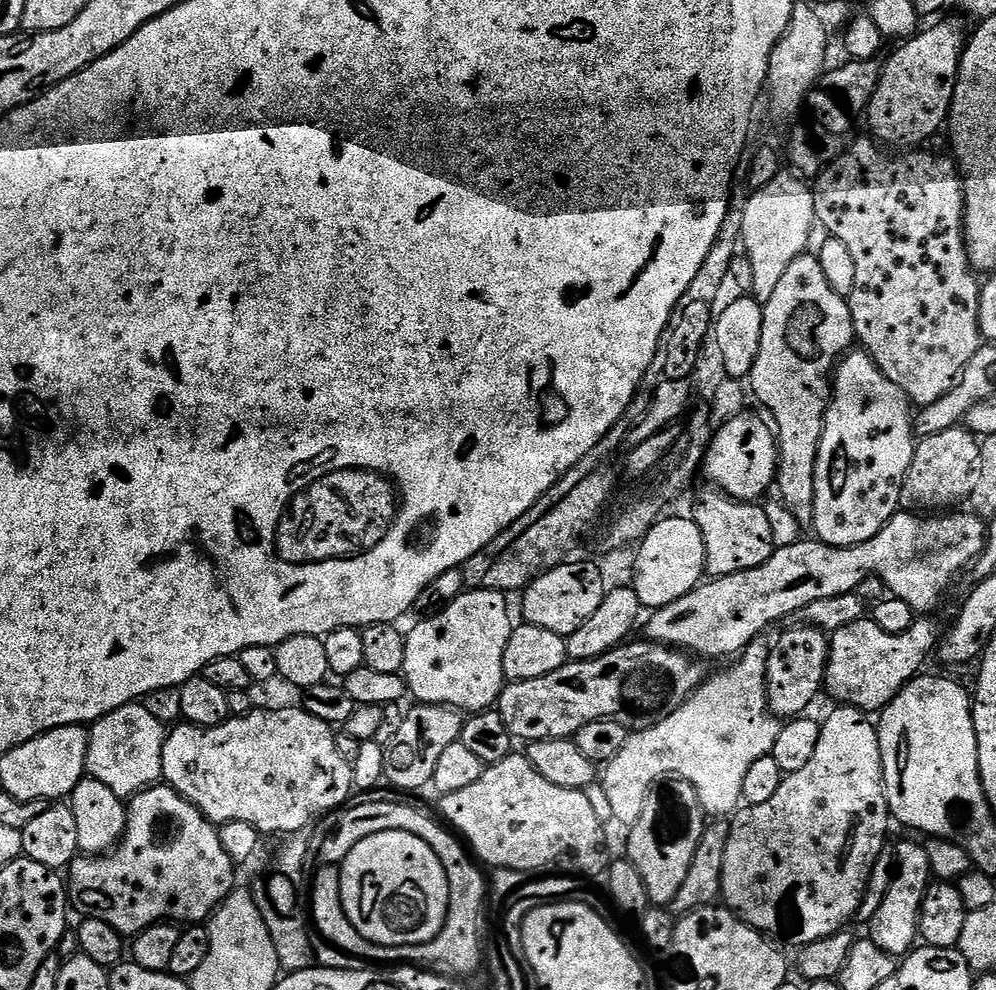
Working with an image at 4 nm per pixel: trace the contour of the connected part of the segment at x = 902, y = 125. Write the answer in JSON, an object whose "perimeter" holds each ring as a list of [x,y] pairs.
{"perimeter":[[[946,18],[923,32],[909,37],[888,62],[883,63],[878,90],[866,113],[871,135],[879,143],[896,146],[898,150],[921,147],[922,142],[943,129],[952,106],[961,58],[967,47],[968,29],[958,18]]]}

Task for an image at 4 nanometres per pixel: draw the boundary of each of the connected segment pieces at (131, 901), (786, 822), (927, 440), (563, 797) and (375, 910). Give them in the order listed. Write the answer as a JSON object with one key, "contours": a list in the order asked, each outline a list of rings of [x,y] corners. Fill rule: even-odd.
{"contours":[[[[153,786],[144,792],[139,792],[137,796],[131,797],[127,801],[126,811],[128,821],[124,827],[124,837],[120,843],[110,852],[105,852],[98,856],[90,856],[87,854],[77,855],[72,861],[66,872],[66,883],[68,885],[68,898],[73,909],[76,908],[82,912],[85,917],[100,919],[102,922],[112,927],[114,931],[119,932],[121,937],[134,938],[142,930],[146,930],[155,924],[165,922],[175,922],[180,926],[196,926],[201,922],[207,921],[212,913],[223,904],[224,899],[230,895],[237,887],[236,872],[237,865],[233,864],[230,854],[226,854],[226,849],[222,847],[222,838],[220,837],[217,825],[211,820],[205,818],[195,806],[186,798],[182,798],[173,788],[167,786]]],[[[836,706],[833,709],[828,717],[823,717],[818,746],[813,756],[810,757],[810,762],[806,762],[802,770],[787,773],[782,786],[778,786],[778,791],[774,793],[774,798],[769,798],[767,802],[761,804],[745,807],[735,813],[731,821],[730,838],[726,842],[726,862],[722,866],[722,896],[725,901],[728,899],[727,907],[735,912],[744,923],[752,925],[757,932],[771,934],[773,937],[785,936],[786,939],[793,940],[796,946],[803,946],[815,940],[833,936],[835,932],[841,931],[847,925],[844,923],[851,916],[855,917],[859,913],[860,899],[864,897],[864,889],[868,886],[872,867],[880,857],[882,849],[886,847],[887,840],[884,839],[888,836],[890,813],[888,799],[884,793],[884,771],[880,757],[880,733],[877,725],[873,721],[871,724],[868,721],[871,720],[869,713],[862,712],[859,708]]],[[[957,426],[942,430],[942,434],[923,437],[914,450],[910,470],[906,470],[902,482],[900,508],[905,512],[932,514],[937,510],[948,510],[969,499],[978,486],[980,469],[980,440],[967,428]]],[[[513,754],[502,758],[502,762],[487,765],[478,782],[473,782],[471,786],[465,786],[462,790],[443,793],[439,799],[439,815],[463,837],[475,859],[485,865],[488,863],[496,868],[513,868],[516,872],[536,874],[541,870],[551,869],[548,867],[555,860],[568,859],[570,863],[581,868],[581,873],[589,872],[584,874],[592,877],[599,872],[601,875],[610,863],[607,846],[604,844],[605,823],[599,821],[594,814],[586,792],[566,790],[566,786],[554,786],[554,782],[542,778],[542,774],[538,774],[538,770],[530,766],[527,755]]],[[[383,832],[366,838],[350,850],[350,854],[339,865],[342,902],[348,915],[348,921],[355,926],[360,936],[379,945],[381,949],[391,950],[398,946],[425,944],[430,942],[442,930],[448,917],[448,883],[446,870],[438,862],[438,854],[414,834],[405,832]]]]}

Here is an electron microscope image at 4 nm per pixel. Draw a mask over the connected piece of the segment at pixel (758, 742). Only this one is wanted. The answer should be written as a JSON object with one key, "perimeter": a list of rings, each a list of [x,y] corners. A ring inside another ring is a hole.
{"perimeter":[[[757,638],[739,653],[737,662],[733,668],[728,668],[725,672],[720,672],[717,676],[709,675],[704,683],[688,697],[688,700],[682,706],[678,706],[678,710],[674,710],[674,714],[670,714],[665,720],[659,720],[657,724],[649,724],[641,727],[639,730],[633,731],[628,737],[626,746],[622,746],[622,750],[618,750],[618,754],[614,754],[614,758],[609,760],[602,768],[602,785],[606,792],[607,800],[610,801],[613,811],[613,818],[619,822],[626,823],[631,826],[634,822],[638,822],[638,814],[642,814],[642,806],[646,802],[646,794],[653,784],[657,783],[661,778],[679,778],[690,782],[690,786],[694,786],[694,790],[698,790],[698,798],[702,802],[705,813],[712,818],[728,818],[733,815],[741,807],[742,804],[742,781],[746,778],[750,766],[754,766],[754,762],[763,756],[772,754],[774,742],[778,742],[778,734],[780,733],[782,724],[777,717],[773,716],[768,710],[768,695],[764,692],[764,675],[766,674],[766,666],[768,665],[769,645],[763,639]]]}

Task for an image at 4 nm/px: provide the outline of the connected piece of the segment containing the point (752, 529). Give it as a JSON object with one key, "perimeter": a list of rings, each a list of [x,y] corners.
{"perimeter":[[[708,490],[696,500],[696,509],[690,518],[702,530],[702,542],[706,550],[704,570],[709,577],[729,576],[754,566],[762,566],[772,557],[776,548],[774,533],[770,530],[763,507],[759,503],[736,500],[719,490]]]}

